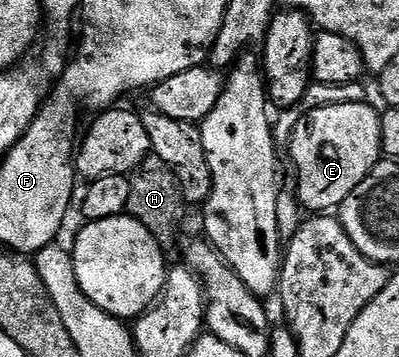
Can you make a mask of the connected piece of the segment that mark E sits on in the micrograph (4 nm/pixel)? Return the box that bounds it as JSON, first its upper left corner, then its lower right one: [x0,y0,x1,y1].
[289,102,383,214]

